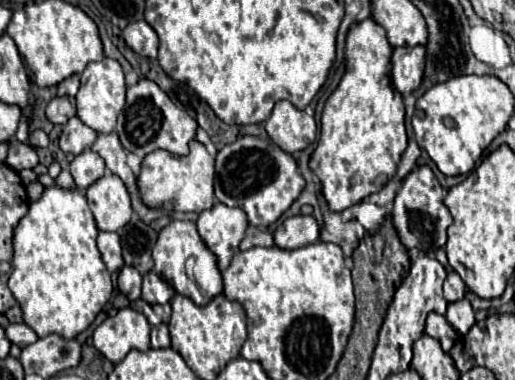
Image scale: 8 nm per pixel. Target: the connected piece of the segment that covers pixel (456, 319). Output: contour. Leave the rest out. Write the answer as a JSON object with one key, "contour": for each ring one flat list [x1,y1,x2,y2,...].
{"contour":[[464,298,464,300,458,300,458,302,448,304,446,320,454,326,454,330,458,334,464,336,472,328,472,324,474,324,474,310,472,310,470,302]]}

